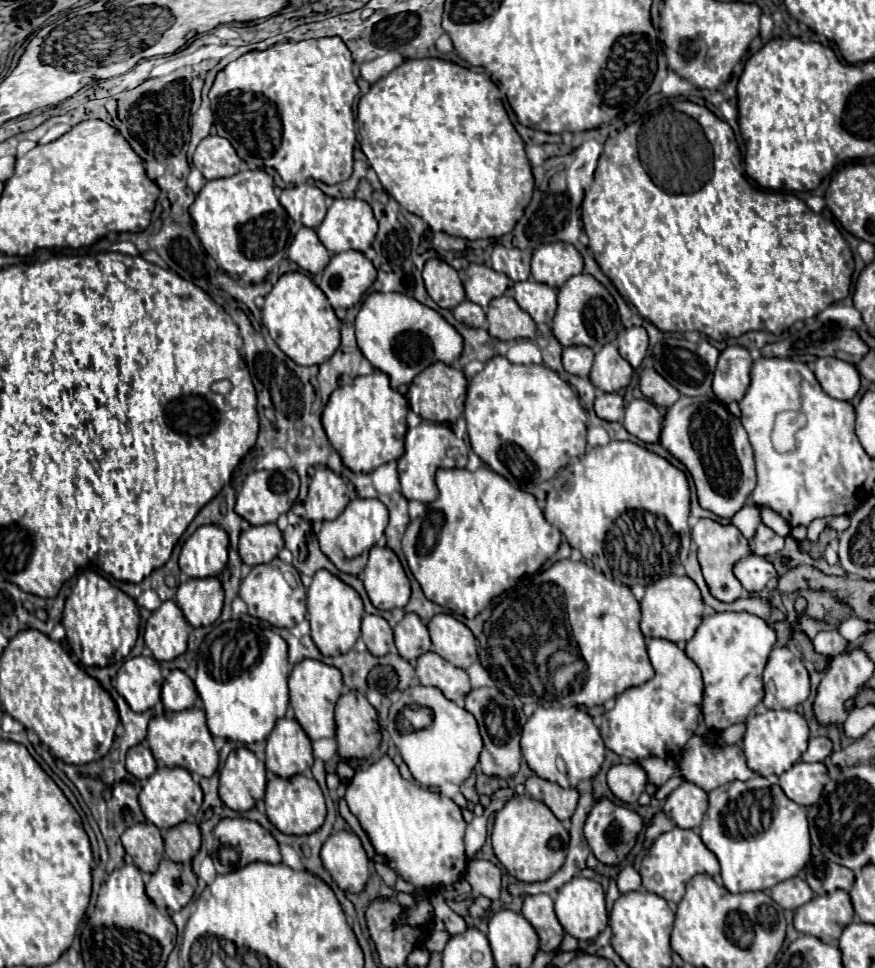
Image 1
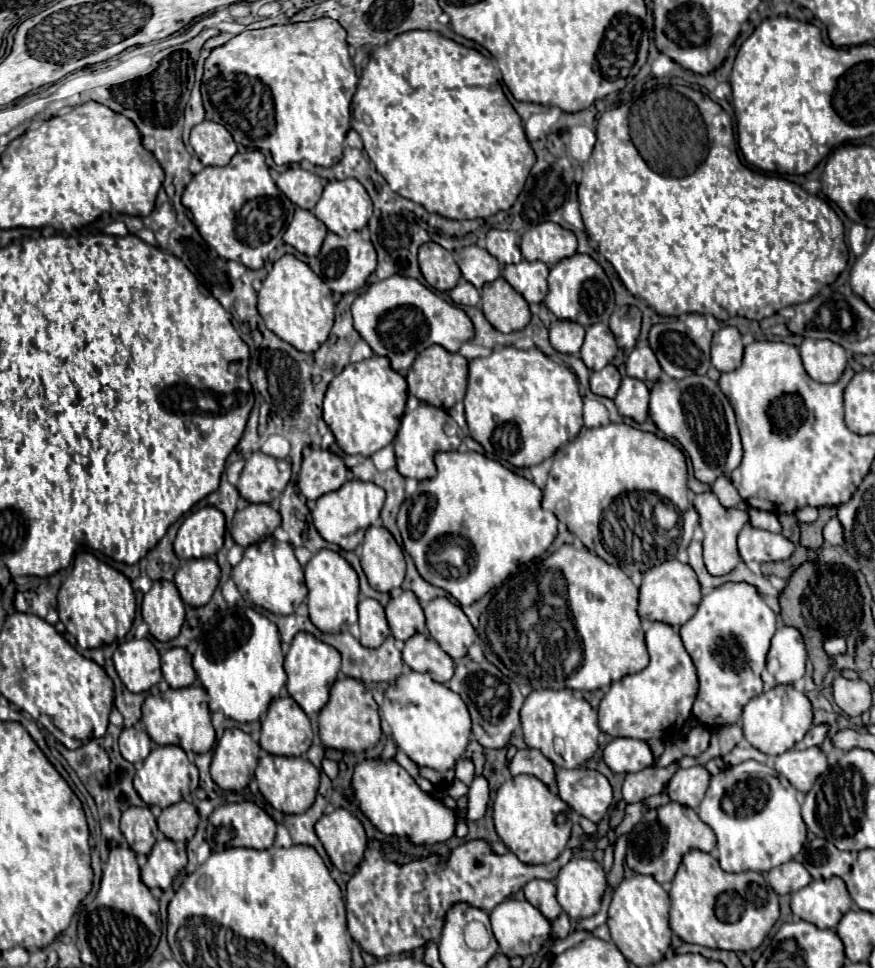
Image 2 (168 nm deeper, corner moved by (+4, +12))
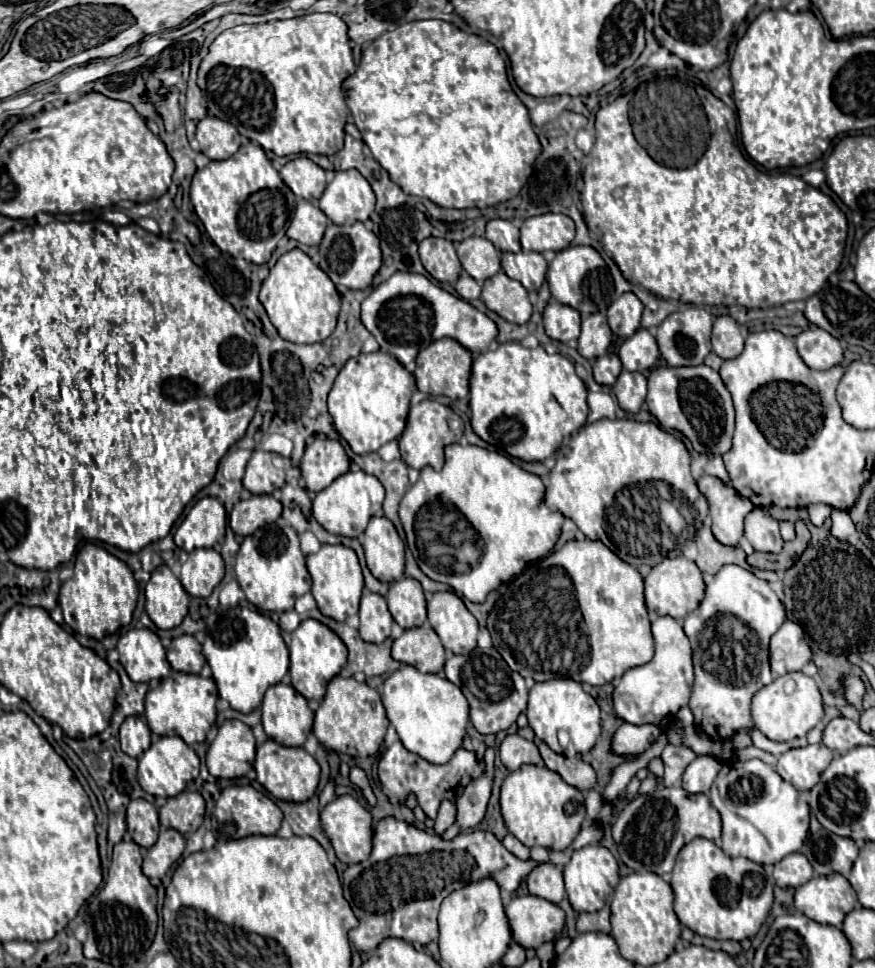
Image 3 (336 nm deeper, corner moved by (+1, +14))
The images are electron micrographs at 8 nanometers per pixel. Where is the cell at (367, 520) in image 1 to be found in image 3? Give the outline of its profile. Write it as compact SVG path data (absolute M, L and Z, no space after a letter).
M363 470L347 472L335 478L331 486L317 492L313 500L313 516L327 532L337 536L357 538L359 534L365 532L369 518L381 510L383 498L385 498L385 490L377 478L371 478L371 474L363 474Z

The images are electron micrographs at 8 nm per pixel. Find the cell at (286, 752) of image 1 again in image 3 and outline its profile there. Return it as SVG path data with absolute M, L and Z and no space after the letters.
M275 684L263 696L263 728L269 738L283 746L303 746L313 726L307 700L289 684Z

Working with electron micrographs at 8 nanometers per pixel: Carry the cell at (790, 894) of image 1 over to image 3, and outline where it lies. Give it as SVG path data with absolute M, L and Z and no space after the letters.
M795 852L775 864L773 878L781 888L799 888L813 878L813 866L803 854Z

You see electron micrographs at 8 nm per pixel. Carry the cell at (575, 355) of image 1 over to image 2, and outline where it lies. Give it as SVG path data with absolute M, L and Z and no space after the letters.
M552 320L550 344L562 354L580 354L580 344L584 344L584 328L568 320Z

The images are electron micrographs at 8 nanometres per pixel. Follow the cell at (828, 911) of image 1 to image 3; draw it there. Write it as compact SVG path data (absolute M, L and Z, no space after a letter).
M841 874L815 876L795 890L795 908L807 918L841 928L843 918L857 906L855 890Z

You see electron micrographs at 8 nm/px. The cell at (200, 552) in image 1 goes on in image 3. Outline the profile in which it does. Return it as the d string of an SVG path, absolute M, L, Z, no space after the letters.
M199 498L181 526L177 528L173 540L179 548L191 552L195 548L213 548L223 542L227 528L227 512L217 498Z

